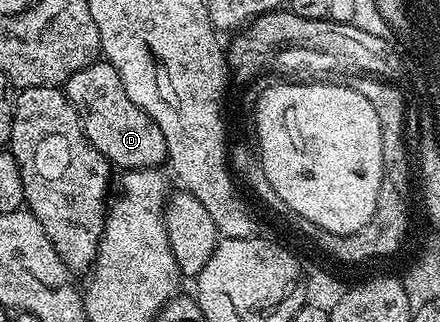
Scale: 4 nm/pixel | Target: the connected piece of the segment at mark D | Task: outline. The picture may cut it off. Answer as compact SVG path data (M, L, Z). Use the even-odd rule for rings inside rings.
M101 58L95 64L78 70L66 85L68 101L78 110L86 138L107 158L108 163L120 170L151 168L167 161L166 138L150 117L126 94L126 86L114 65Z

